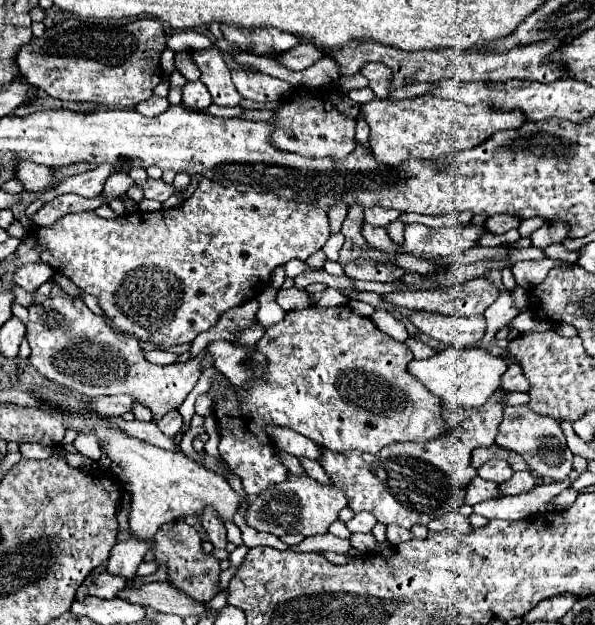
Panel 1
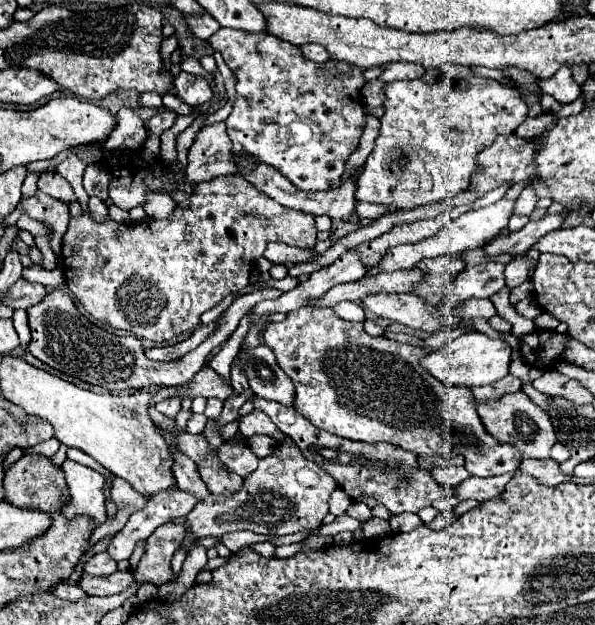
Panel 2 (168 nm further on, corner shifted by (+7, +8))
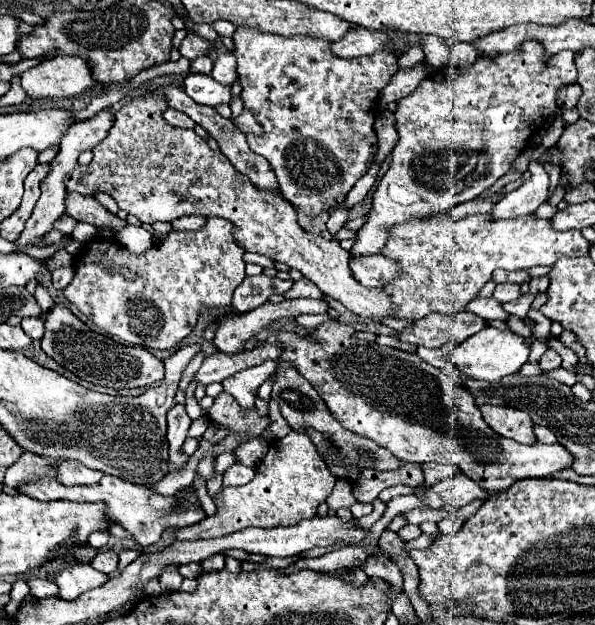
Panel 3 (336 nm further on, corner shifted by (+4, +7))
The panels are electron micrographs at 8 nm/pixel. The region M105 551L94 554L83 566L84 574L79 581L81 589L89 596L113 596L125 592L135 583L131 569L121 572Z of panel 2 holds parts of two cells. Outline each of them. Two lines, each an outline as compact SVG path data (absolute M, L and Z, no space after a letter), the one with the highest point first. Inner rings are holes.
M105 551L94 554L85 562L83 571L85 574L96 577L104 577L117 572L116 561L114 561Z
M131 569L123 572L117 570L114 574L104 577L91 576L85 573L81 577L79 586L89 596L113 596L125 592L135 583L135 573Z

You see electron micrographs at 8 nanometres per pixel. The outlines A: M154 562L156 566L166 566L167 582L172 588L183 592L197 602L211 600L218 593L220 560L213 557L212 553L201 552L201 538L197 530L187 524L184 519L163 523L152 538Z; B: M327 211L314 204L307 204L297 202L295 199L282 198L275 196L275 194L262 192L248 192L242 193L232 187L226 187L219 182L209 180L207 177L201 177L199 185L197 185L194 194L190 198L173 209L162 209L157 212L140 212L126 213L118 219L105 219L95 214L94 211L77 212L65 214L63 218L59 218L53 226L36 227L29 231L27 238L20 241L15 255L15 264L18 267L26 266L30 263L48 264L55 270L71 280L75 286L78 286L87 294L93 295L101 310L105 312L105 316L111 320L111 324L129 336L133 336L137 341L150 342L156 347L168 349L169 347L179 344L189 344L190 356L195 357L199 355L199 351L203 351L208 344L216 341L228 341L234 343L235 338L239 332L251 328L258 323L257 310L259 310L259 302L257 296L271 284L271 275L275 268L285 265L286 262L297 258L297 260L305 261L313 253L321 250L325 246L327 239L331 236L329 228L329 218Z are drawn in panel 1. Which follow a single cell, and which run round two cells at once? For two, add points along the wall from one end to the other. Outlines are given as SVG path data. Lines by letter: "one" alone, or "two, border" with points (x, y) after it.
A: one
B: two, border (255, 299), (249, 299), (227, 309), (213, 325), (202, 331), (189, 344)

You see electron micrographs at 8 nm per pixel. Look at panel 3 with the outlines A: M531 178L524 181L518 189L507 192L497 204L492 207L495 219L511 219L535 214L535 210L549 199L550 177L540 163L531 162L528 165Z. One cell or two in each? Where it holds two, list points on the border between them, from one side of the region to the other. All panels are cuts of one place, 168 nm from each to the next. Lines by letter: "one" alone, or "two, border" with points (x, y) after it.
A: one

